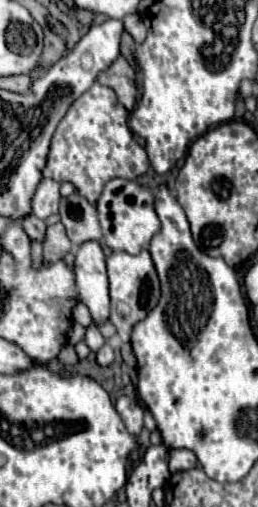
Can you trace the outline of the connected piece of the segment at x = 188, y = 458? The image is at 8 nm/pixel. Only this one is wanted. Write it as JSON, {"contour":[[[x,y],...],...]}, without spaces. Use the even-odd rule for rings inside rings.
{"contour":[[[171,450],[169,452],[169,472],[175,474],[175,472],[181,472],[181,470],[189,470],[197,464],[197,458],[191,450]]]}

